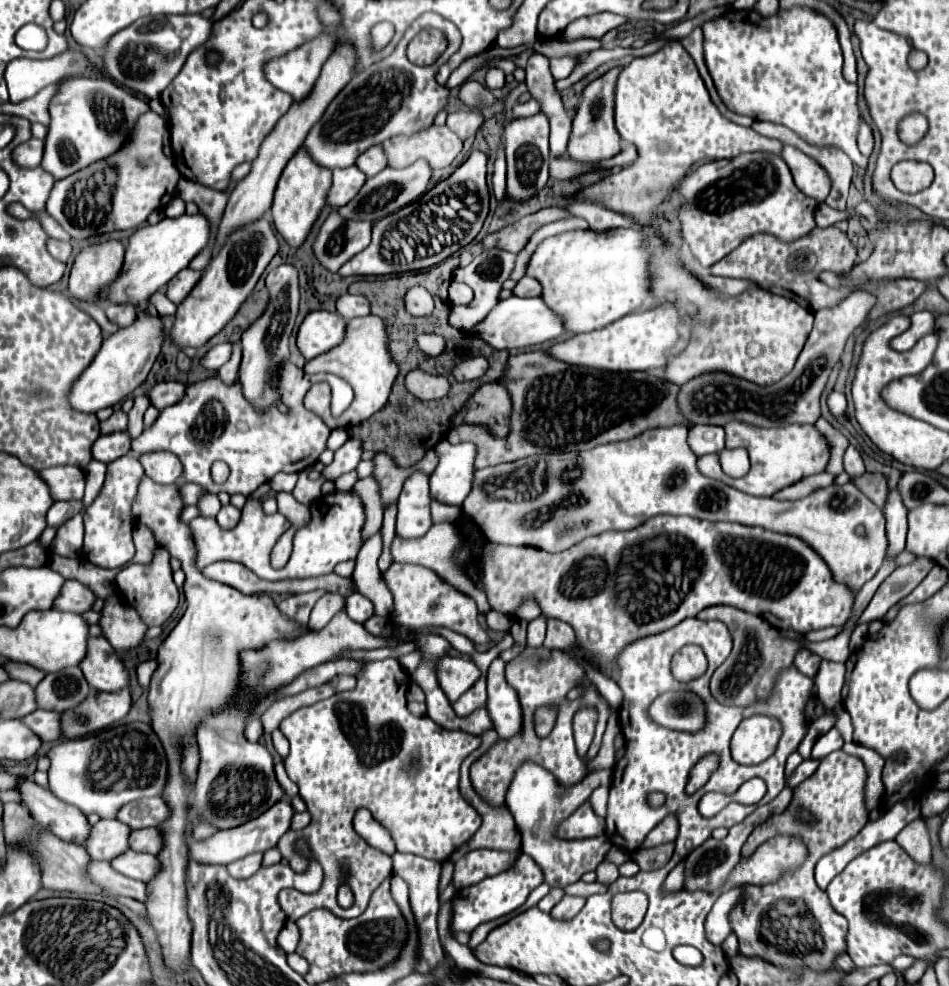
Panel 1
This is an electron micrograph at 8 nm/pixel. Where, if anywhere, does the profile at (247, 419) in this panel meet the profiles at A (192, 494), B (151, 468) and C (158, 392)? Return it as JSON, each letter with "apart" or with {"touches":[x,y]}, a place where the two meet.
{"A":{"touches":[196,483]},"B":{"touches":[172,454]},"C":{"touches":[179,400]}}

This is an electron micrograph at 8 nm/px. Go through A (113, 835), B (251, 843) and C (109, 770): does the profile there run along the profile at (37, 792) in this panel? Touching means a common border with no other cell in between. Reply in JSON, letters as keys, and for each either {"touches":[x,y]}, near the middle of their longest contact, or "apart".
{"A":{"touches":[90,836]},"B":"apart","C":{"touches":[67,803]}}

